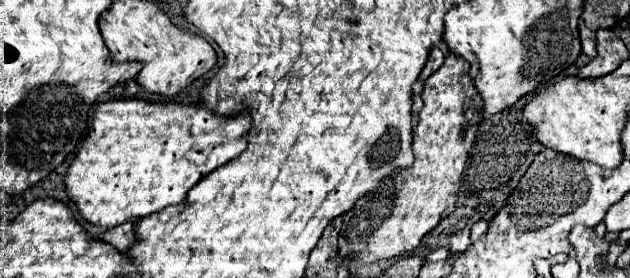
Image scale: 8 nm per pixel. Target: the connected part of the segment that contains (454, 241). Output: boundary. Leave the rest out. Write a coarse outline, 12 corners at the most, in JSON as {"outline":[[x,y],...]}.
{"outline":[[469,228],[451,236],[447,246],[451,256],[461,254],[471,244]]}

